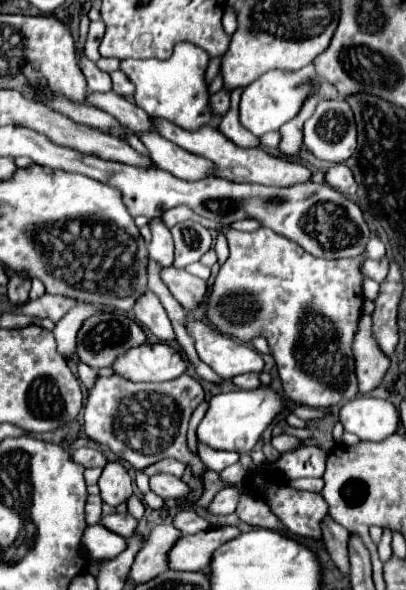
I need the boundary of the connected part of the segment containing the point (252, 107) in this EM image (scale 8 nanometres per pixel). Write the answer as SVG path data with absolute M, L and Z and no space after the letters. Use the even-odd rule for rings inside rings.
M306 65L304 69L298 71L284 71L284 69L274 69L270 73L264 73L258 77L258 81L250 83L240 99L240 123L252 131L256 137L278 131L284 123L288 123L292 117L298 115L300 107L304 101L314 95L320 89L320 77L314 69L314 65Z

